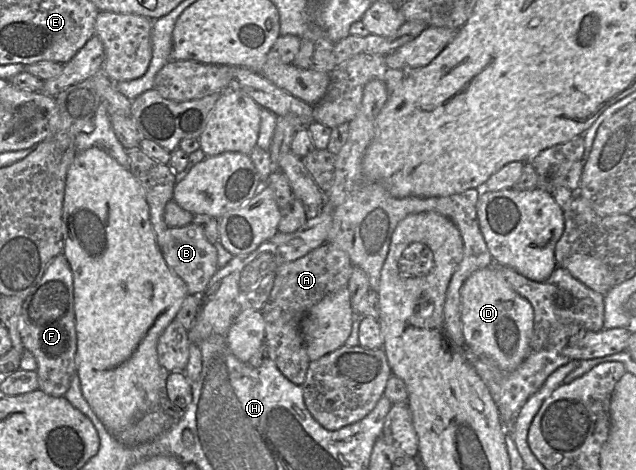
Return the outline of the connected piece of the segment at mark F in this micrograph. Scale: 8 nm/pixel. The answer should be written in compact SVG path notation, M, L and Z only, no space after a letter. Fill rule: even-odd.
M63 252L46 267L39 282L24 298L19 319L19 333L24 349L29 350L37 362L38 389L53 397L62 397L67 392L71 378L76 374L77 337L74 313L73 274Z

